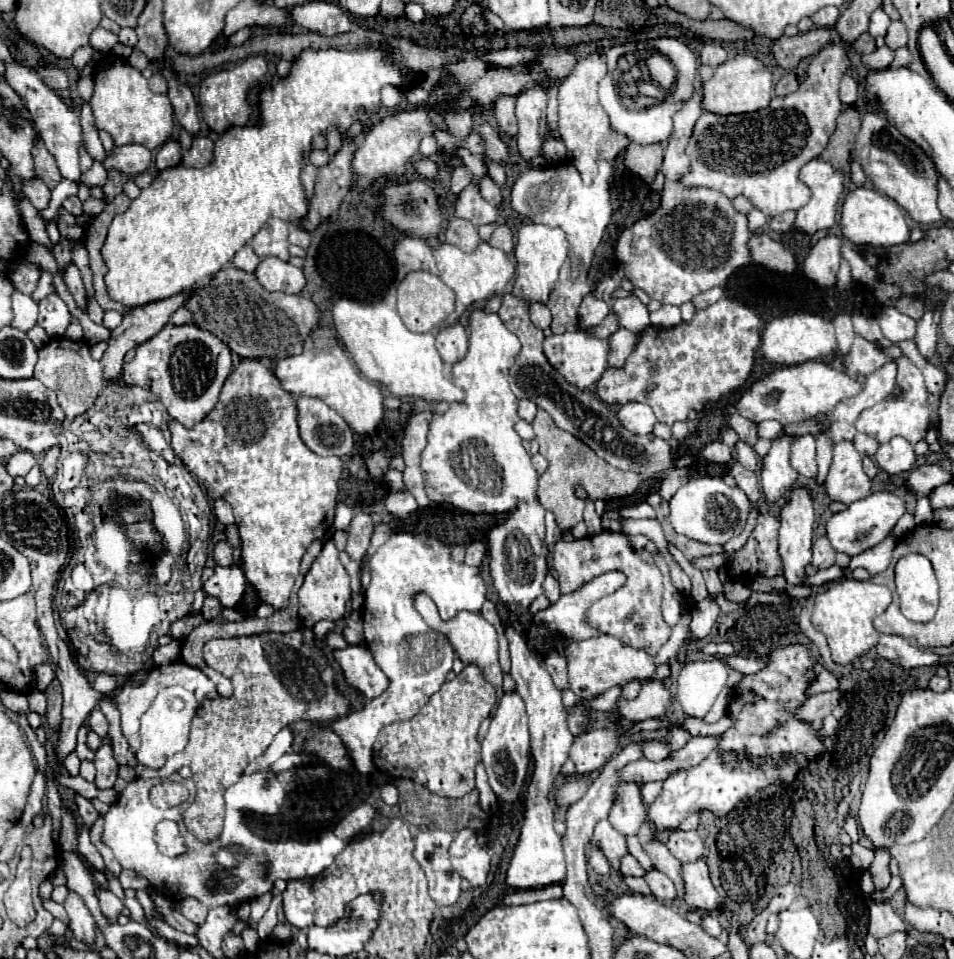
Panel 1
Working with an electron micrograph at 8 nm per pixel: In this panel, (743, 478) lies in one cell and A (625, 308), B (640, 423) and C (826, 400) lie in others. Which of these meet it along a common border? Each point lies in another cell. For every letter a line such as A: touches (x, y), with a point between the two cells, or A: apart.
A: apart
B: apart
C: apart

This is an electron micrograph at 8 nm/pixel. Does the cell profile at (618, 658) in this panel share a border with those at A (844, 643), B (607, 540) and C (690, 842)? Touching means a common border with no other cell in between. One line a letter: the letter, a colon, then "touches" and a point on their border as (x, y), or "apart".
A: apart
B: touches (629, 644)
C: apart

